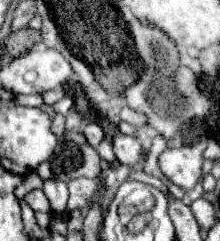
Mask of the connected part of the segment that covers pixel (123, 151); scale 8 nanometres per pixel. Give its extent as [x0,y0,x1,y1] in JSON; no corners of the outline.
[112,133,146,167]

